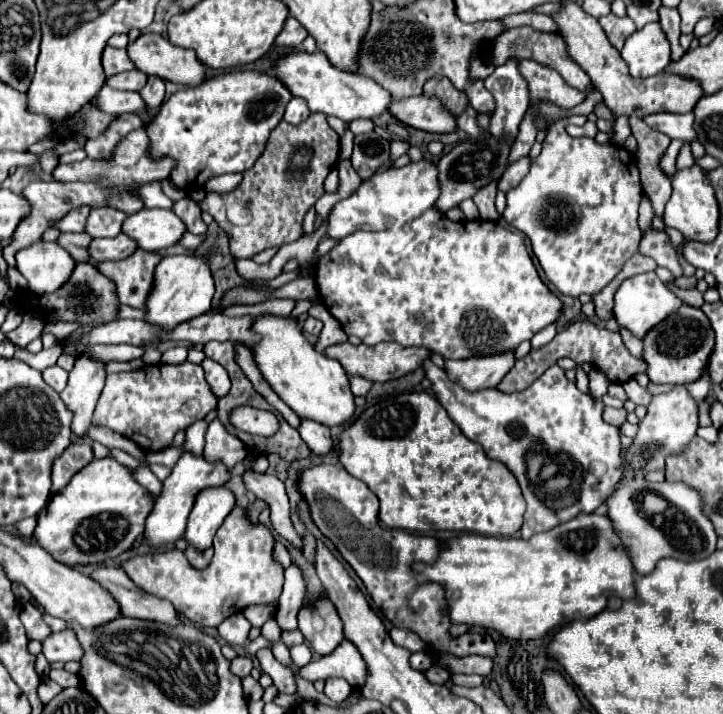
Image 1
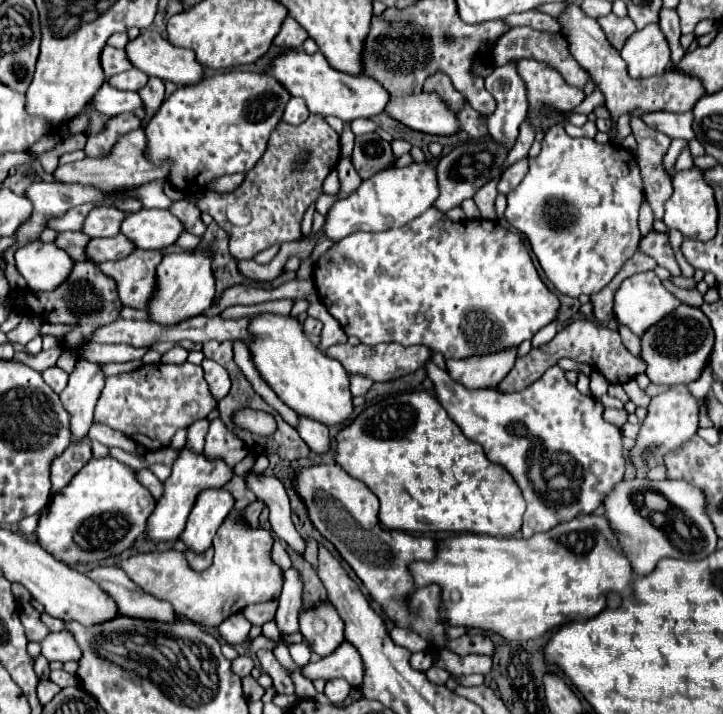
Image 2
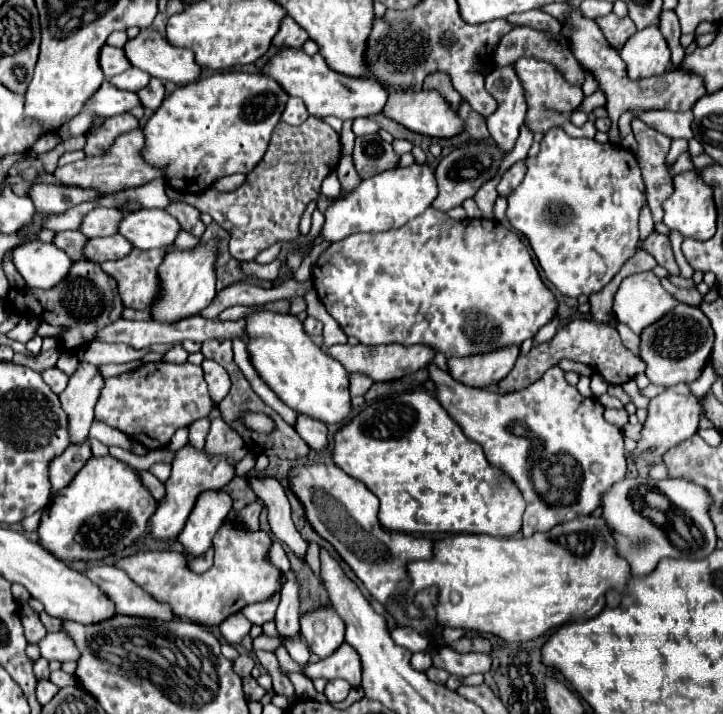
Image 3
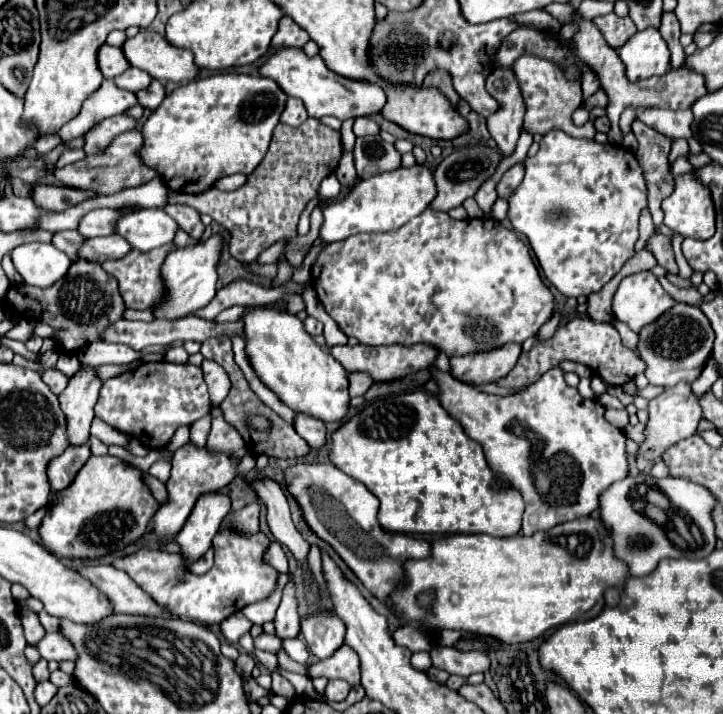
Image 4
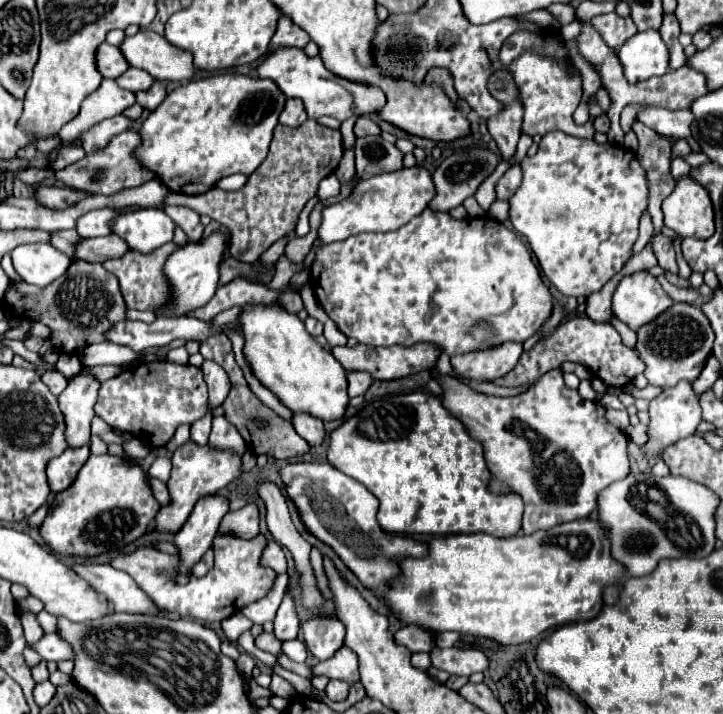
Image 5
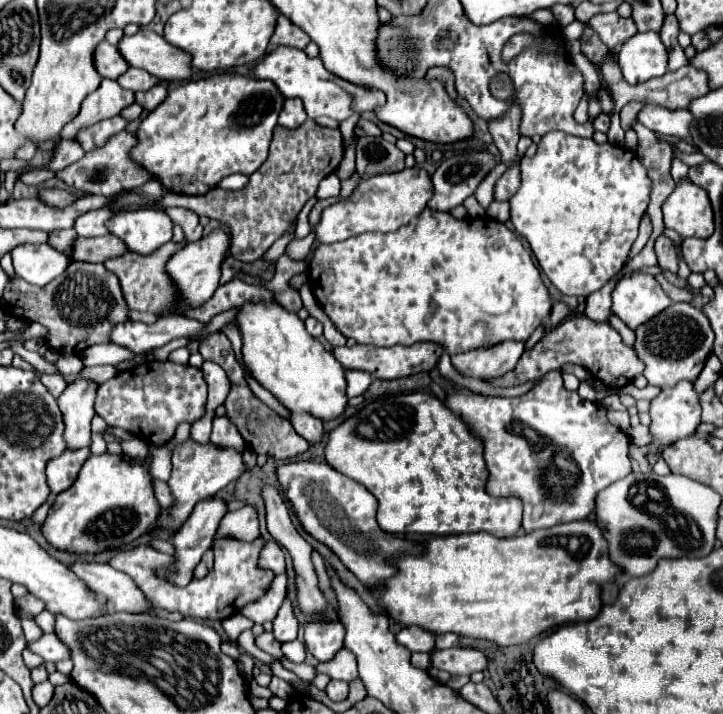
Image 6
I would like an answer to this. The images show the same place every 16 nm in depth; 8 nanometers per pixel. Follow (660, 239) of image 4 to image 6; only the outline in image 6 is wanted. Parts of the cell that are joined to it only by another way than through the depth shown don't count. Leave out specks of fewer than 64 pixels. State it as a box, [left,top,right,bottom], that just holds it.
[654,236,678,272]

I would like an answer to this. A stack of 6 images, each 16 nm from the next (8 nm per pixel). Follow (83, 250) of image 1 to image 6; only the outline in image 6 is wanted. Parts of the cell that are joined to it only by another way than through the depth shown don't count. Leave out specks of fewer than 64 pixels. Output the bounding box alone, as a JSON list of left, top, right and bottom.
[48,228,76,254]

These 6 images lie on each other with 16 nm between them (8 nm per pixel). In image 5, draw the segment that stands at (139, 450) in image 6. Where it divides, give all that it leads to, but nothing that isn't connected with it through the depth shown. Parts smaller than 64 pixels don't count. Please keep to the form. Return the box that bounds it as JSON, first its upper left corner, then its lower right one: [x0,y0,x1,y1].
[122,438,150,458]

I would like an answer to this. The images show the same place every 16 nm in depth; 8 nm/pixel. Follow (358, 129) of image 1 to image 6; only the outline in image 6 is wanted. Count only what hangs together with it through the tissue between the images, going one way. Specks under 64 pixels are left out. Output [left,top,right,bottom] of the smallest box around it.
[354,118,382,137]

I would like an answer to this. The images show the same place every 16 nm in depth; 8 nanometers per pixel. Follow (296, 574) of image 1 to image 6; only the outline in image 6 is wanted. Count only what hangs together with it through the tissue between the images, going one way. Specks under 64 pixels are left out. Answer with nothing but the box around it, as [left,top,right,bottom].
[274,600,298,644]

